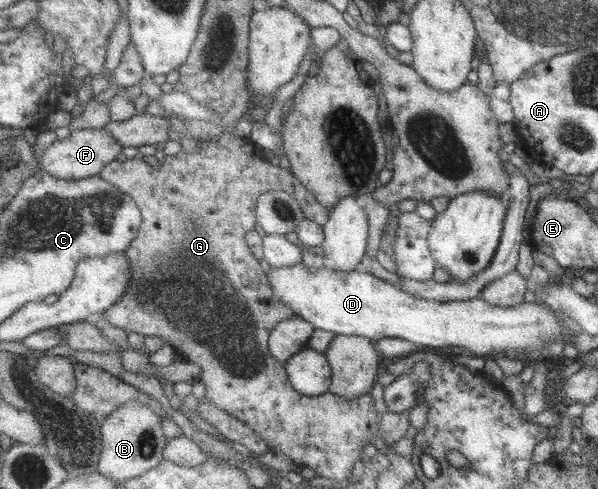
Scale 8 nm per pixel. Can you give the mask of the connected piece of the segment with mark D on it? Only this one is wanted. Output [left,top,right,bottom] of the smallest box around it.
[268,261,571,360]

